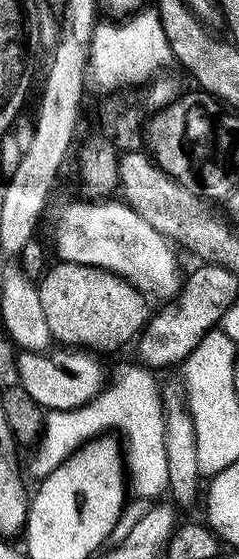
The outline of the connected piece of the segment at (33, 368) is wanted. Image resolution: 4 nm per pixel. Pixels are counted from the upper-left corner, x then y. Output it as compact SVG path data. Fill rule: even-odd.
M78 348L21 351L18 354L18 372L22 378L22 386L45 410L80 408L91 401L105 383L102 368L93 356L93 353Z

